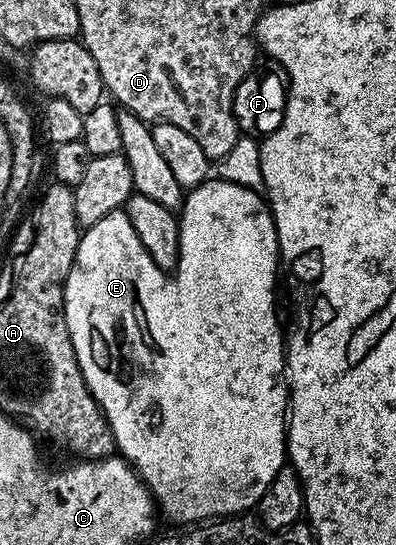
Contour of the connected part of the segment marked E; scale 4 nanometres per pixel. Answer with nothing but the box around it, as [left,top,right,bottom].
[64,177,288,525]

